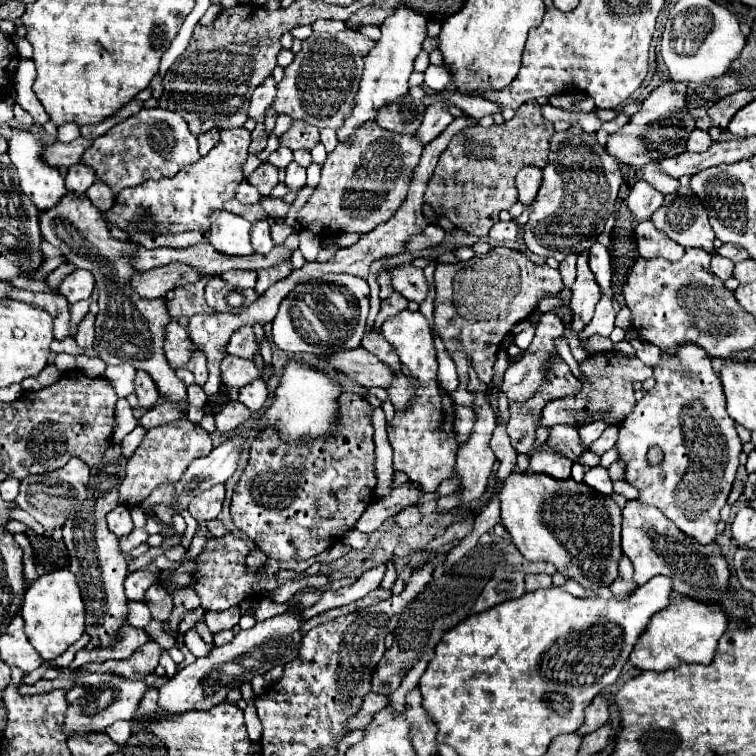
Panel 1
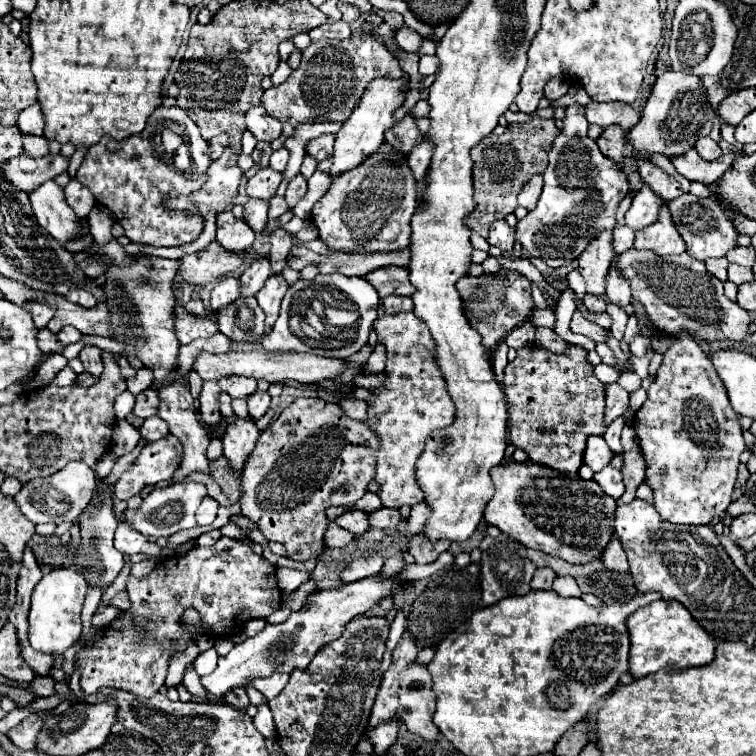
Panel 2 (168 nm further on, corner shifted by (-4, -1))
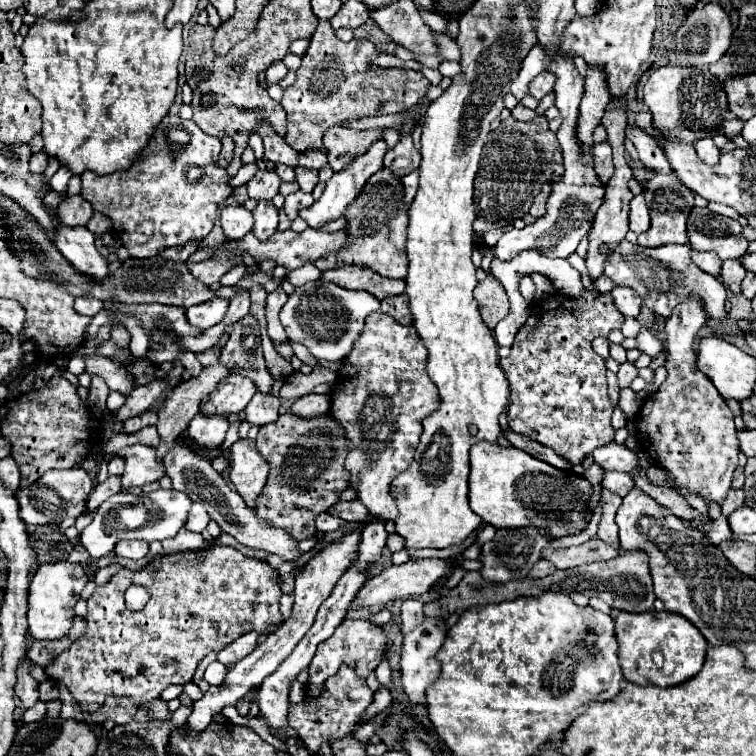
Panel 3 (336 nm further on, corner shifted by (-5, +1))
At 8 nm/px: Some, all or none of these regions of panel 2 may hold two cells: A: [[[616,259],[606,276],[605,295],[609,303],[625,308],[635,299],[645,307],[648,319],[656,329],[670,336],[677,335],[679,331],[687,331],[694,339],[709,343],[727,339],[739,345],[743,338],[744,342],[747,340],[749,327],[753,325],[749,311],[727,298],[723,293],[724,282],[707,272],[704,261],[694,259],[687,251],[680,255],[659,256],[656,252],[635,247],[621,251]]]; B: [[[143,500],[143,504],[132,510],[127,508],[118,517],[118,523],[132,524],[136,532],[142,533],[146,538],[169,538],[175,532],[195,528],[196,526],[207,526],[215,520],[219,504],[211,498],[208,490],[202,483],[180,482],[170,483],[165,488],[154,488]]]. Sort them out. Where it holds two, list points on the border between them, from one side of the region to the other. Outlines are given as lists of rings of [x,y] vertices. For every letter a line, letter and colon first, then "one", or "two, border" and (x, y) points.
A: two, border (614, 264), (614, 267), (628, 282), (632, 298)
B: two, border (207, 493), (194, 513), (197, 525)

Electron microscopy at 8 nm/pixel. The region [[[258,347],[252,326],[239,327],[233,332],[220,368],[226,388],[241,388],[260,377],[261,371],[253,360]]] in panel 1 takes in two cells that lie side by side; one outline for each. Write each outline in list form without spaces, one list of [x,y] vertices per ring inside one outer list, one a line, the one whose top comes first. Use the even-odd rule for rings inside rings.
[[[252,326],[239,327],[230,336],[229,344],[226,344],[226,354],[236,355],[238,358],[253,358],[259,347]]]
[[[226,354],[221,362],[221,379],[226,388],[241,388],[261,375],[253,358],[247,360]]]

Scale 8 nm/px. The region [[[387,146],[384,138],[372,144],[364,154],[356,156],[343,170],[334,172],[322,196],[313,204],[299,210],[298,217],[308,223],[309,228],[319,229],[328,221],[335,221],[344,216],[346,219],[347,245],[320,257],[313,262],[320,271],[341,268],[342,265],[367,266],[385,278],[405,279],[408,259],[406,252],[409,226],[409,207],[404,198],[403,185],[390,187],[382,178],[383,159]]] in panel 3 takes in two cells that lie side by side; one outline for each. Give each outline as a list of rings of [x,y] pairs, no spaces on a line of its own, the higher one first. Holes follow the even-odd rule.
[[[380,138],[372,144],[364,154],[356,156],[349,162],[349,165],[345,166],[343,170],[334,172],[328,182],[325,182],[325,189],[322,196],[318,200],[315,200],[313,204],[299,210],[298,217],[303,218],[308,223],[309,228],[319,229],[321,225],[328,221],[335,221],[337,218],[343,216],[346,208],[354,198],[358,196],[359,191],[362,190],[367,180],[370,179],[376,172],[383,168],[383,159],[386,154],[387,146],[384,138]]]
[[[379,170],[367,180],[343,214],[346,219],[344,232],[347,234],[347,245],[320,257],[313,264],[322,272],[341,268],[342,265],[367,266],[385,278],[405,279],[408,268],[406,252],[408,210],[403,185],[390,187],[382,178],[382,170]]]

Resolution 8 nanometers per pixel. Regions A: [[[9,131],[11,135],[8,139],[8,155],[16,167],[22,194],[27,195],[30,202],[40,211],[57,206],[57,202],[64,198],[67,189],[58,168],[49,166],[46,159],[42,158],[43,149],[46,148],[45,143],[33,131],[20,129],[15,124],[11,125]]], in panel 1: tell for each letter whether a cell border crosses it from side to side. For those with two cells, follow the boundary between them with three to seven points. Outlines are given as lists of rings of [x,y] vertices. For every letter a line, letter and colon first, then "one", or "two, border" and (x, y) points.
A: one

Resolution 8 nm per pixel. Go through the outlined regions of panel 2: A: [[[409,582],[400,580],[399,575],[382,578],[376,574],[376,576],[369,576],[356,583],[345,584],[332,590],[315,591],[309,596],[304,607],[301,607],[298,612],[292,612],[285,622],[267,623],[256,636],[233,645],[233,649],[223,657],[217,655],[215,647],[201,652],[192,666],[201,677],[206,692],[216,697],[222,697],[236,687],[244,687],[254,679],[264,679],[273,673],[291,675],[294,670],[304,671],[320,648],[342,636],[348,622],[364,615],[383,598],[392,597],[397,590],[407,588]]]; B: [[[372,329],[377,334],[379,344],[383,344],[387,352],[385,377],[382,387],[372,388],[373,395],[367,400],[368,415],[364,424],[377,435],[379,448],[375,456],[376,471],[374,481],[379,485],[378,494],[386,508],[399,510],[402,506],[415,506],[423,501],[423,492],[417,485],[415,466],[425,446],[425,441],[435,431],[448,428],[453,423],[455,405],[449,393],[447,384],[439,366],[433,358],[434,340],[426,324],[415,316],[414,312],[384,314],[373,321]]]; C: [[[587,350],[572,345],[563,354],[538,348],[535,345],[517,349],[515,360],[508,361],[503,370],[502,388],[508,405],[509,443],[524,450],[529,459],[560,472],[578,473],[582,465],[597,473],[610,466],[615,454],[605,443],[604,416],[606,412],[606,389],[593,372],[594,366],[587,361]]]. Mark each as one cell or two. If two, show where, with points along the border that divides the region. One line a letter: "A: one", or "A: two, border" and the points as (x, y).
A: two, border (219, 656), (213, 670), (201, 677)
B: one
C: two, border (602, 437), (600, 435), (591, 435), (585, 441), (584, 464)

